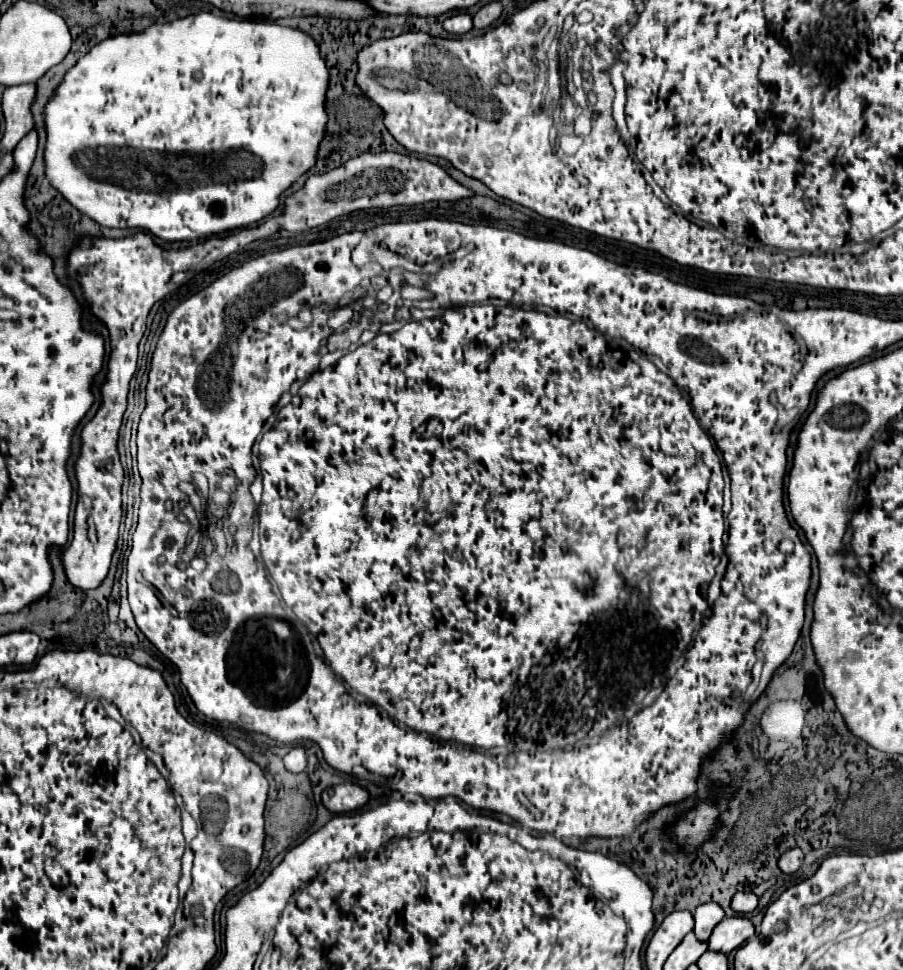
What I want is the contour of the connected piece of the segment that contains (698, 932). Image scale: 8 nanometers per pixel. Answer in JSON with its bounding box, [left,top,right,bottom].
[693,902,723,940]

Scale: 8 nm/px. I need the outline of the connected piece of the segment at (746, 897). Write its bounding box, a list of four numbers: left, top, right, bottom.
[731,892,757,914]

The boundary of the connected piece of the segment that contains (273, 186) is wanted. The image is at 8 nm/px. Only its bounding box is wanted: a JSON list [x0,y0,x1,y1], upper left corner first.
[43,12,329,242]

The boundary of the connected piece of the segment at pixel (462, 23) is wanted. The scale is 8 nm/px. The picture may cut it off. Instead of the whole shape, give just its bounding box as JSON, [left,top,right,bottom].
[443,14,473,36]

